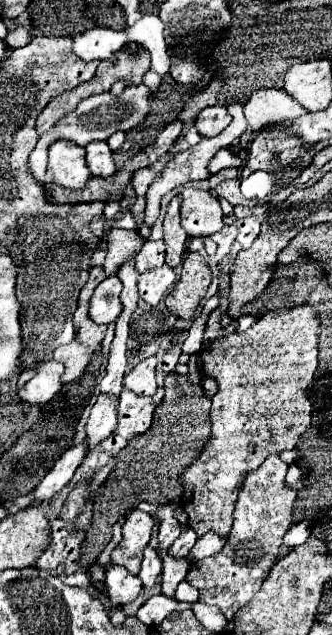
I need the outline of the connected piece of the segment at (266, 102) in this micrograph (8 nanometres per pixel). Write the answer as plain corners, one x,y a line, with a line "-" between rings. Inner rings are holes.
256,89
244,101
244,115
248,119
248,131
256,131
264,123
280,119
280,117
298,117
304,113
306,109
300,107
282,89

